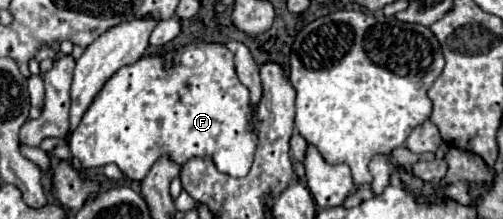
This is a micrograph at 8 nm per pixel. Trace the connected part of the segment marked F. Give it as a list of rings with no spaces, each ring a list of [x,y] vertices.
[[[196,39],[196,41],[190,41],[188,45],[184,45],[184,47],[180,47],[176,51],[176,55],[172,57],[172,65],[166,65],[164,55],[148,55],[148,57],[142,57],[136,63],[132,63],[132,65],[122,67],[120,71],[116,71],[116,75],[112,75],[112,79],[108,79],[108,83],[104,83],[104,87],[96,93],[96,99],[90,103],[90,107],[84,113],[80,125],[70,133],[68,147],[70,147],[72,155],[76,159],[80,159],[82,167],[92,169],[92,167],[100,167],[100,165],[106,165],[106,163],[116,163],[120,167],[120,171],[128,179],[136,179],[136,181],[142,181],[148,175],[148,171],[152,169],[152,165],[160,157],[164,157],[164,155],[170,157],[170,161],[174,161],[178,165],[184,165],[184,163],[188,163],[188,159],[196,159],[196,157],[212,159],[212,163],[218,167],[220,173],[226,173],[226,175],[232,175],[232,177],[244,177],[250,171],[250,167],[252,167],[252,157],[254,157],[254,149],[256,149],[256,111],[254,111],[254,107],[250,103],[250,91],[248,91],[248,87],[244,87],[240,83],[240,79],[236,77],[232,51],[228,51],[228,47],[224,43]]]

